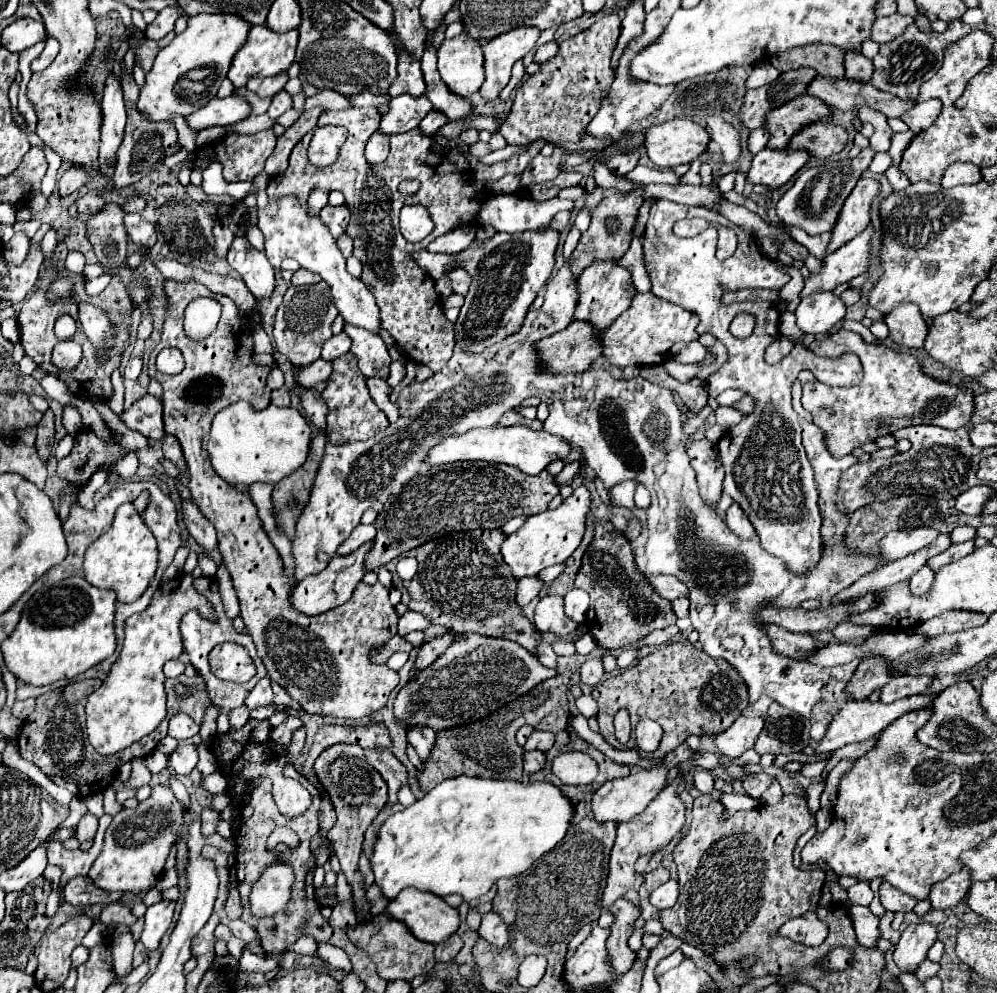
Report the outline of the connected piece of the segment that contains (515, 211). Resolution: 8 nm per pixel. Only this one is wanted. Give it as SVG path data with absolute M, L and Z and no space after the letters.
M491 195L475 217L481 225L493 225L503 233L537 231L551 223L557 211L573 211L575 203L565 199L533 201L515 195Z

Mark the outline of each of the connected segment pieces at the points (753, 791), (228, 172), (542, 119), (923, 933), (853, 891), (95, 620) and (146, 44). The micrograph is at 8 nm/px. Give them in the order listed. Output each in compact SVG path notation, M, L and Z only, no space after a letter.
M761 771L761 773L751 773L751 775L747 775L747 777L743 779L743 789L747 791L747 795L759 799L761 793L763 793L771 783L773 783L773 777L771 777L771 775L767 775L767 773L763 773L763 771Z
M265 129L253 135L239 135L239 133L227 133L223 139L217 139L215 143L209 143L201 149L195 151L195 157L191 159L191 169L199 169L203 171L209 163L217 161L223 165L223 177L227 183L235 183L235 181L253 181L257 177L257 173L263 169L267 157L273 153L275 149L275 133L273 129Z
M617 14L602 18L579 35L565 39L557 55L541 63L535 75L527 77L517 89L511 113L501 127L507 143L533 143L535 139L553 143L581 141L581 131L599 111L599 103L611 83L611 55L619 39L620 25Z
M917 921L909 925L903 933L899 943L893 951L895 965L905 973L915 973L921 961L927 957L929 947L937 941L935 927L927 925L925 921Z
M861 881L849 889L849 899L855 899L855 905L869 905L873 901L873 891L869 881Z
M73 575L53 585L43 585L25 603L15 631L1 643L5 665L21 683L29 685L49 685L59 679L75 679L77 675L85 673L87 669L95 667L97 663L115 653L117 641L115 641L113 617L115 617L115 595L111 595L111 591L91 587L83 577Z
M169 33L169 35L165 35L161 41L149 41L149 39L143 39L143 43L137 43L135 39L129 37L129 45L135 47L135 57L141 61L145 73L151 69L151 65L153 65L153 61L155 61L157 53L161 51L161 47L165 47L173 37L175 37L175 33Z

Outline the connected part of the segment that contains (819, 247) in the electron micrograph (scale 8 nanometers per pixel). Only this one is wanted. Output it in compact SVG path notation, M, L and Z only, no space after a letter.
M789 227L789 235L793 237L793 239L797 239L803 247L807 247L807 251L811 253L811 255L815 255L817 259L823 259L825 257L825 249L827 249L827 243L829 243L829 239L831 239L831 235L829 233L821 233L821 235L807 235L803 229L799 229L799 227Z

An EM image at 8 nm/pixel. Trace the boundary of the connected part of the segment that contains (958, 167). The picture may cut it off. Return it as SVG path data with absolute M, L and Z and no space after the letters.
M953 163L945 169L941 177L943 187L955 187L955 185L973 185L981 179L981 169L973 167L971 163Z

